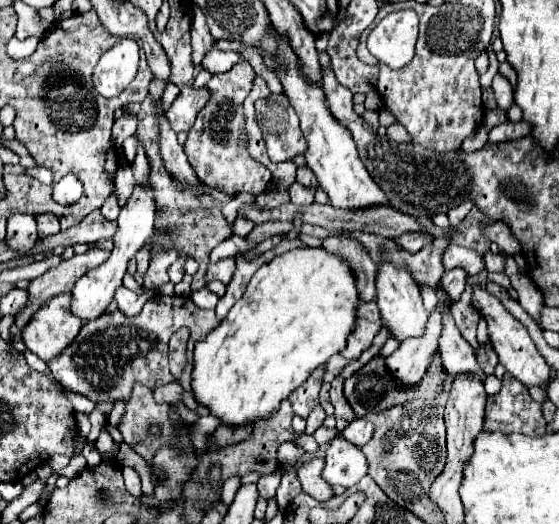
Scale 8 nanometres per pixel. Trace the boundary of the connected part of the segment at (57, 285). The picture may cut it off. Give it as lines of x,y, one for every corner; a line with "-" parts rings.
92,249
84,255
74,255
72,259
62,261
60,265
48,269
44,275
32,279
30,285
26,287
28,303
16,315
16,327
24,329
24,325
32,319
32,313
36,313
36,309
40,309
40,305
44,301
48,301
48,297
54,297
54,295
60,295
60,293
70,293
74,283
84,273
88,273
90,269
104,263
108,259
108,255
110,255
110,251

